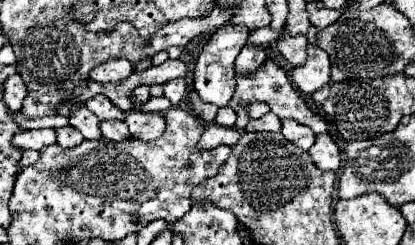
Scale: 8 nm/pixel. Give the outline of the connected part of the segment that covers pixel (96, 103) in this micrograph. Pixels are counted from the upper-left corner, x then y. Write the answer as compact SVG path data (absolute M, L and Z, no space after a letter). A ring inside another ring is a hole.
M95 95L91 101L85 103L87 109L91 109L101 121L107 121L107 119L125 119L125 113L115 109L115 105L111 105L111 101L107 101L107 97L103 95Z

